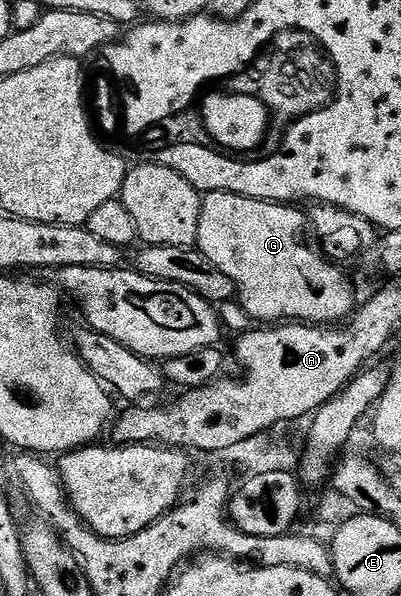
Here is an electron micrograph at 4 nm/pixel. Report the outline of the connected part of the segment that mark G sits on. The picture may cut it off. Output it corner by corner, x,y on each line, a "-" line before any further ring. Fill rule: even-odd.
233,192
204,195
198,249
231,278
245,312
257,322
304,322
333,326
353,315
355,290
346,274
307,242
308,215
295,206
249,199

